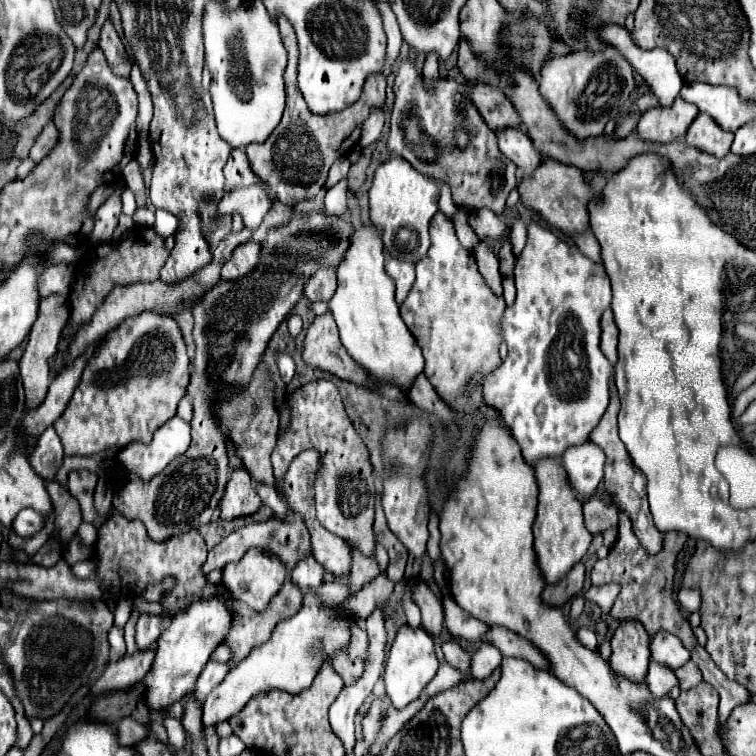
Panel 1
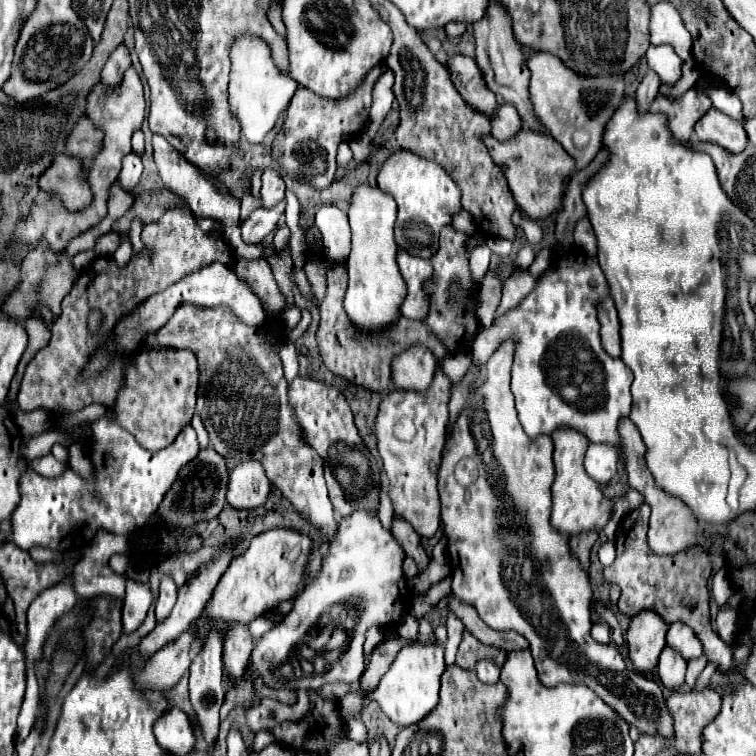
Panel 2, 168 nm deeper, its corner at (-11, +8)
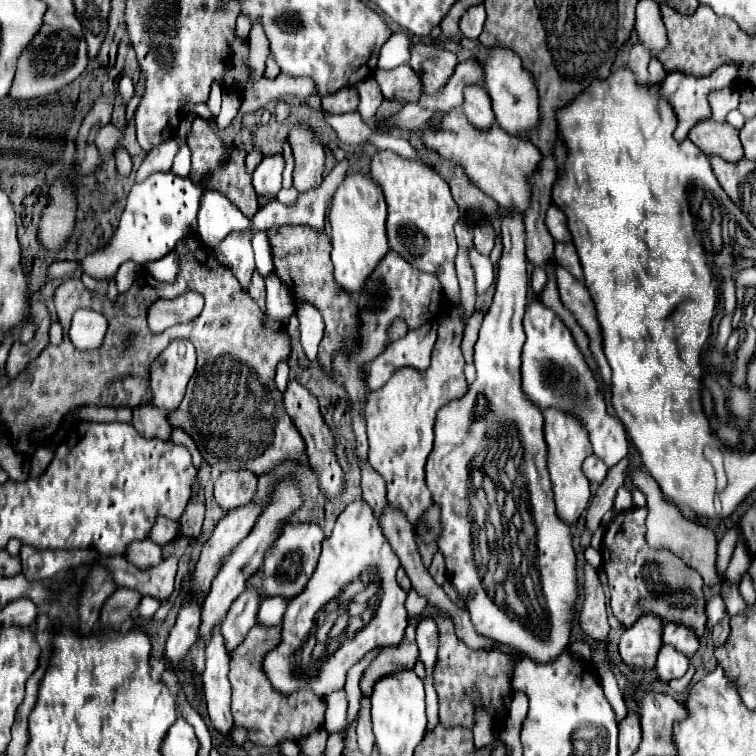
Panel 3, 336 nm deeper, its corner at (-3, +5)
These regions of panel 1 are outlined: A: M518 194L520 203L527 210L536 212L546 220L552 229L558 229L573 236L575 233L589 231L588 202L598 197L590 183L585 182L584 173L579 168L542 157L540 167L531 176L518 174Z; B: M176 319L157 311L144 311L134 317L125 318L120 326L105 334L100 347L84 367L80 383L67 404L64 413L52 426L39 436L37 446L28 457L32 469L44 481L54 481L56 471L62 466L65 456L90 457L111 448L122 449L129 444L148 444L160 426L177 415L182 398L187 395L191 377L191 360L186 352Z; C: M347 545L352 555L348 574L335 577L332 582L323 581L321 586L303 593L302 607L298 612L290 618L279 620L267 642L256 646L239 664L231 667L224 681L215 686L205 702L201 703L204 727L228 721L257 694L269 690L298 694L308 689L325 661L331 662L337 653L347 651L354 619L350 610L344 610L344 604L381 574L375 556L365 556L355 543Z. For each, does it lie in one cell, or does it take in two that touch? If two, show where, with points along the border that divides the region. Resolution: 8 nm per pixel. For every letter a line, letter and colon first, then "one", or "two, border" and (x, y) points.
A: one
B: two, border (53, 425), (59, 440), (65, 454)
C: one

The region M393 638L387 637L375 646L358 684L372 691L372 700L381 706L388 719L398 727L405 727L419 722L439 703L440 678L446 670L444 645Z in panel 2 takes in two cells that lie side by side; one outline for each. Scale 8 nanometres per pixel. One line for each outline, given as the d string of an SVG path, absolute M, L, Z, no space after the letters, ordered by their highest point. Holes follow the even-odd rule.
M398 636L393 638L395 640L390 640L390 637L385 638L371 652L367 668L364 668L363 675L361 675L360 681L358 681L358 684L364 689L374 691L376 686L379 685L381 677L385 675L385 672L388 672L393 660L401 651L401 647L412 643L410 639L406 640Z
M419 641L403 645L388 672L381 677L372 691L372 700L381 706L382 712L398 727L409 726L431 713L439 703L440 678L446 670L444 645L422 644Z

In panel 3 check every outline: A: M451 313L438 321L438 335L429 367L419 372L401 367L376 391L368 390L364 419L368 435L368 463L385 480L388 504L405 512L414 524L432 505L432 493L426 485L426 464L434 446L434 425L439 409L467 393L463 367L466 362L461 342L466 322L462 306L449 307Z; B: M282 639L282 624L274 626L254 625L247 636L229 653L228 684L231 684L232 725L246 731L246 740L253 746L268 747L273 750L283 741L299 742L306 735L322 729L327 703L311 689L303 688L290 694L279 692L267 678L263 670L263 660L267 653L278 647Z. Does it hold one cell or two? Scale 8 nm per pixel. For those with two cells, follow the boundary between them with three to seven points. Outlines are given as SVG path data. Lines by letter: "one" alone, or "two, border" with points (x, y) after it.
A: one
B: one

